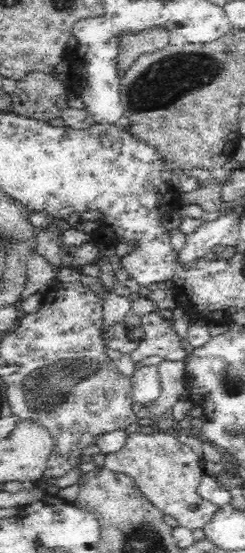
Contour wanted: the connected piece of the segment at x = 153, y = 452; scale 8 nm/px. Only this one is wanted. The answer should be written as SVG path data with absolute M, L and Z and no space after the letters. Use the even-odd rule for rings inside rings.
M156 431L156 433L145 434L133 432L128 434L123 447L119 451L105 456L105 468L115 473L129 475L140 491L155 505L164 515L176 519L178 526L187 527L191 530L202 529L210 523L211 519L220 511L220 507L207 499L204 499L198 492L200 480L205 476L205 459L201 459L201 451L197 447L187 445L186 442L174 435L173 431Z

